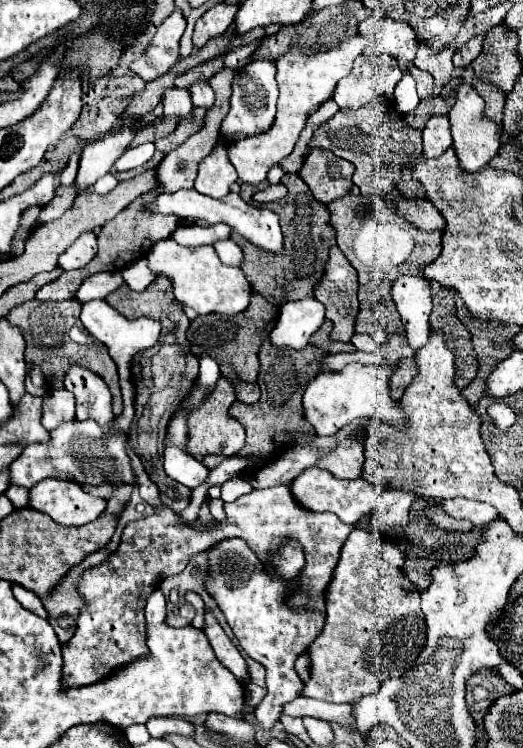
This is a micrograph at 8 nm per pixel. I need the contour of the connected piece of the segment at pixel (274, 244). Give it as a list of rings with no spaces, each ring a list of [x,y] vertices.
[[[178,190],[174,194],[160,194],[156,198],[156,202],[150,206],[150,210],[160,212],[160,214],[176,214],[178,218],[204,218],[208,224],[218,224],[224,222],[228,224],[232,230],[236,230],[240,236],[244,236],[246,240],[250,240],[252,244],[256,244],[258,248],[266,250],[266,252],[274,252],[274,254],[282,254],[284,252],[284,240],[282,240],[282,230],[278,224],[278,216],[268,210],[268,208],[258,208],[258,206],[250,206],[246,204],[238,194],[228,194],[222,200],[198,194],[196,190]]]

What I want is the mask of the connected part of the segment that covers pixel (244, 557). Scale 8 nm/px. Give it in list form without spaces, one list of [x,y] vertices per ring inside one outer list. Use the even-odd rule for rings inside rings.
[[[222,540],[208,550],[210,556],[210,584],[208,592],[216,598],[220,610],[224,612],[228,624],[232,626],[240,646],[266,666],[266,698],[254,708],[254,716],[264,730],[280,722],[282,704],[302,696],[304,682],[294,670],[296,658],[312,644],[312,640],[322,632],[324,616],[318,612],[294,612],[286,608],[286,584],[282,580],[272,580],[264,564],[246,546],[244,540]]]

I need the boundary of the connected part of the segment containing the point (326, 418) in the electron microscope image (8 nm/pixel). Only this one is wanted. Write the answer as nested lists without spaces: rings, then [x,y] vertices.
[[[390,336],[386,342],[382,342],[380,352],[384,354],[386,364],[380,364],[380,366],[352,364],[352,366],[346,366],[340,374],[324,372],[306,386],[302,408],[304,408],[306,420],[314,426],[318,436],[336,434],[342,426],[354,420],[354,416],[376,418],[394,426],[406,424],[406,414],[400,410],[398,402],[394,402],[388,392],[388,376],[392,374],[394,362],[398,362],[400,358],[412,358],[416,352],[406,344],[406,338],[400,338],[400,336]]]

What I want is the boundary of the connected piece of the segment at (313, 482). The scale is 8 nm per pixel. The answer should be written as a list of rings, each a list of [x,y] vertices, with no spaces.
[[[312,466],[292,480],[292,494],[306,508],[312,508],[316,512],[334,512],[344,524],[356,524],[364,514],[376,508],[376,502],[380,500],[382,490],[374,488],[374,484],[366,484],[366,480],[360,480],[360,478],[342,480],[328,470]]]

